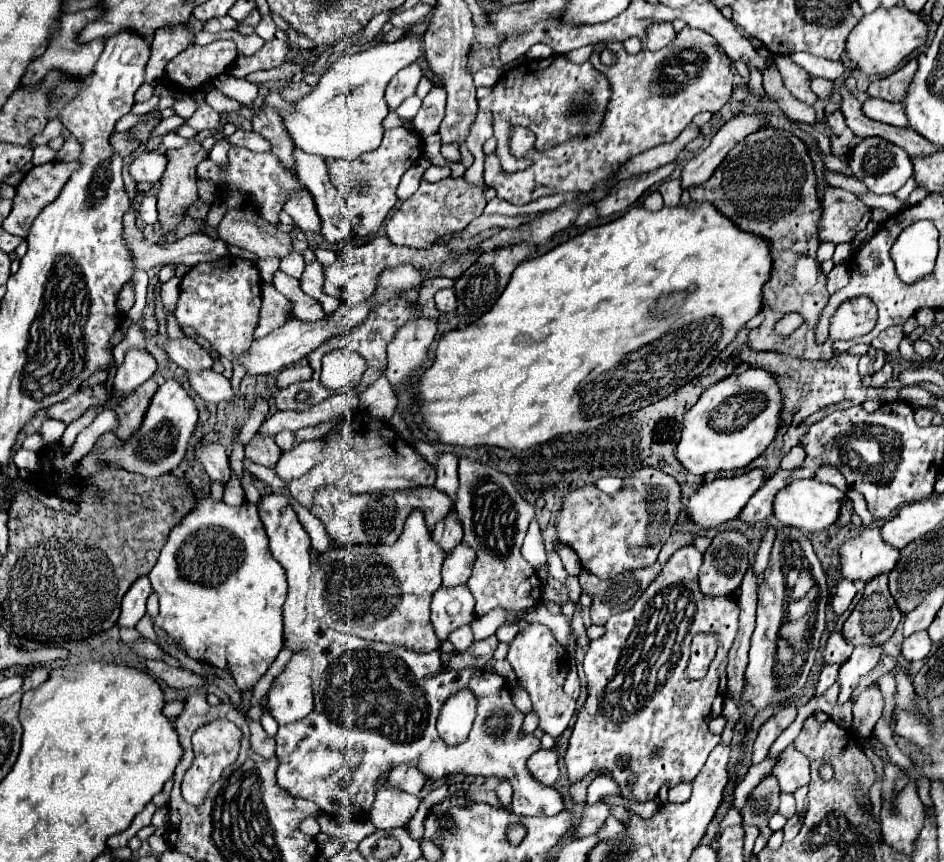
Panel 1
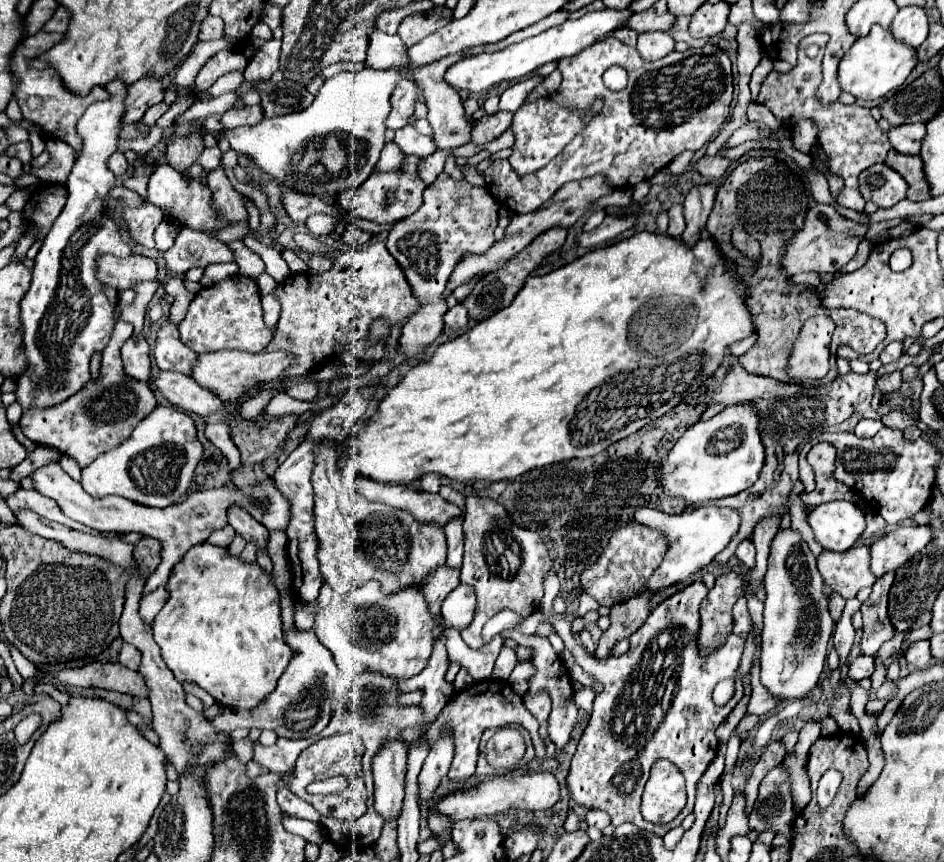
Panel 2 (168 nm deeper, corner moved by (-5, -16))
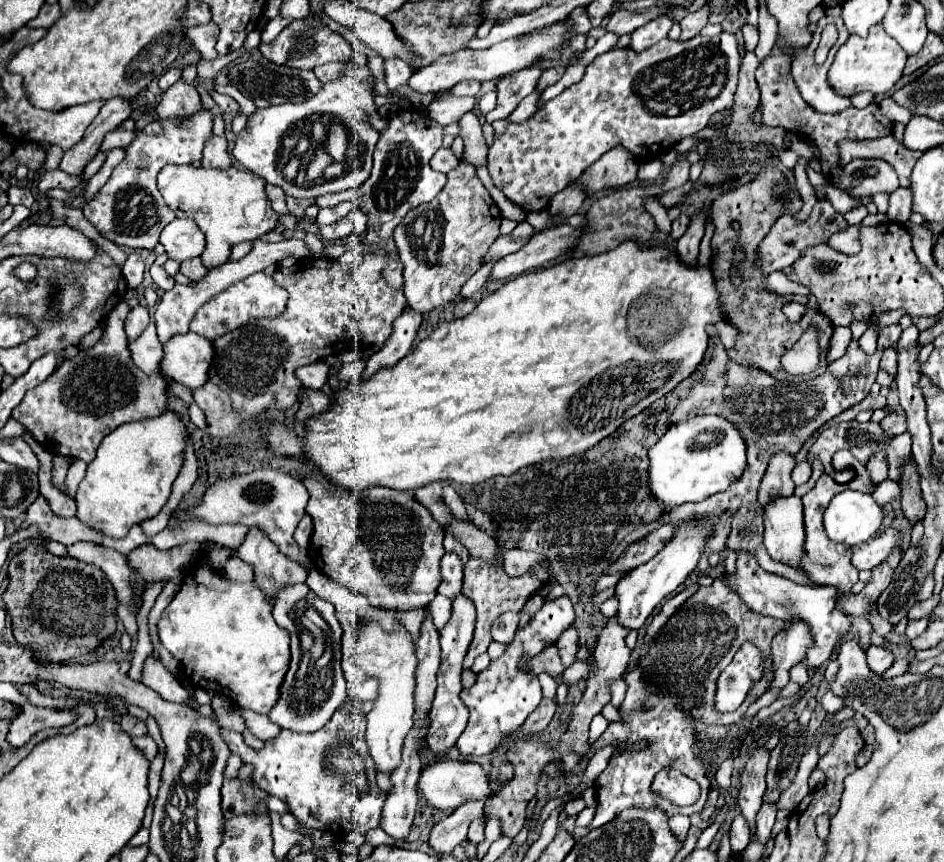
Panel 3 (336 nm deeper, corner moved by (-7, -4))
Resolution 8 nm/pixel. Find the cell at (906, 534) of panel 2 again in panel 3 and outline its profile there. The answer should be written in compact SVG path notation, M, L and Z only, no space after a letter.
M889 526L875 538L853 548L853 566L857 566L857 570L873 570L895 548L901 548L901 544L903 544L903 532Z

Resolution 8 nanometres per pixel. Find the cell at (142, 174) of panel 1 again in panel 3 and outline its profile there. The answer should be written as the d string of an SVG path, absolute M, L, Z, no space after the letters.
M167 164L157 176L157 188L177 218L193 218L207 236L207 248L201 254L207 268L223 264L233 244L261 238L277 226L277 212L273 212L271 202L267 200L265 180L253 172L239 172L237 168L205 170Z

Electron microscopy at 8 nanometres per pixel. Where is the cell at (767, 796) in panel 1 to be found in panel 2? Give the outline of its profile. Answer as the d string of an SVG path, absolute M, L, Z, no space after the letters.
M783 764L775 766L759 786L759 798L749 814L749 826L757 832L773 830L791 834L793 798L789 792L789 772Z

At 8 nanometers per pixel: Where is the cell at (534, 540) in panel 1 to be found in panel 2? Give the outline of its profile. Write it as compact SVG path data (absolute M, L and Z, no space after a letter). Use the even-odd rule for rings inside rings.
M553 572L547 574L543 584L545 596L541 600L541 612L549 616L553 628L563 638L565 648L573 652L577 664L603 684L603 692L597 694L593 702L591 720L571 760L571 770L567 776L569 792L577 804L605 810L611 816L613 826L633 822L635 826L651 830L657 836L665 836L665 832L679 826L683 818L693 812L697 782L717 754L715 730L743 698L743 684L735 672L739 670L739 656L743 654L745 640L731 634L721 648L707 656L705 662L701 660L695 642L699 632L699 604L709 590L703 582L697 580L661 602L649 614L645 624L629 638L631 648L627 654L609 660L595 660L583 650L583 646L575 642L571 622L567 622L563 614L553 612L551 602L559 594L557 576ZM725 678L735 678L737 692L727 706L719 708L715 706L711 694L717 682ZM661 698L673 698L673 702L659 724ZM657 760L673 762L687 780L687 806L671 824L665 826L643 820L639 812L645 782L649 778L651 766Z

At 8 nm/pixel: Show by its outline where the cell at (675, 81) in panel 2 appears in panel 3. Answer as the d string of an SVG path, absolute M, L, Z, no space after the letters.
M721 32L715 38L695 36L677 42L665 38L645 52L635 52L627 46L599 54L587 64L585 74L577 84L549 100L531 120L507 126L501 136L495 134L487 160L491 180L513 204L521 206L525 212L539 212L547 208L553 194L567 188L585 168L619 144L629 150L637 162L663 158L671 146L701 132L715 112L733 106L739 64L737 38L731 32Z

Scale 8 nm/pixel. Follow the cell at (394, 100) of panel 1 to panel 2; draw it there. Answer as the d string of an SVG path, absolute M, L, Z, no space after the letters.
M399 80L395 92L391 94L391 112L385 120L387 128L399 130L407 124L407 118L415 112L415 98L417 98L417 84L411 80Z

